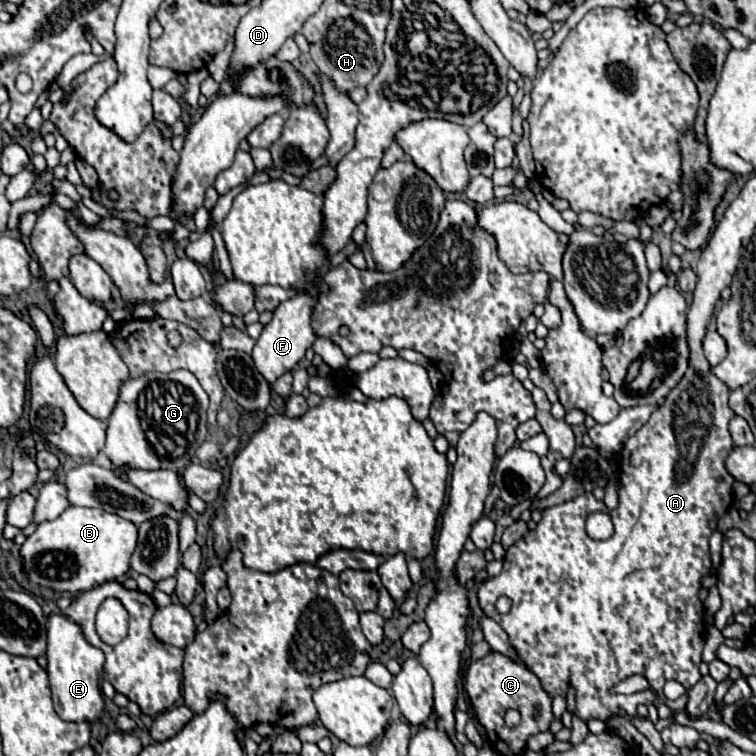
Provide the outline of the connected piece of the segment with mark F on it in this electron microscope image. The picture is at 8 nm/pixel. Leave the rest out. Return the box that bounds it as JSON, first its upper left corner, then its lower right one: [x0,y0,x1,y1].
[253,295,315,385]

